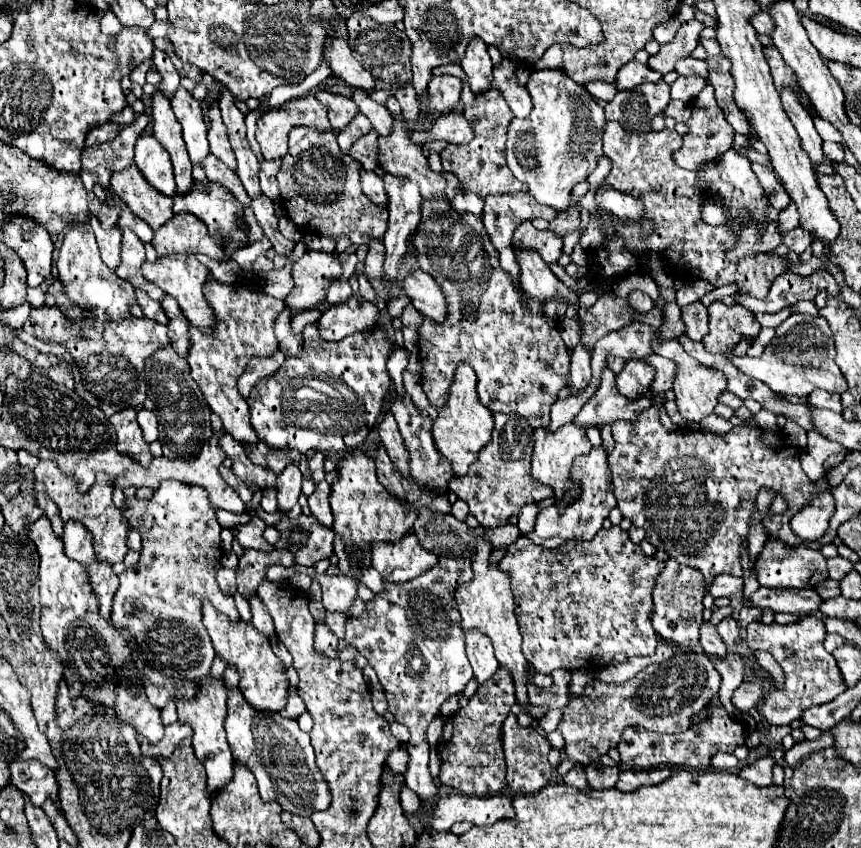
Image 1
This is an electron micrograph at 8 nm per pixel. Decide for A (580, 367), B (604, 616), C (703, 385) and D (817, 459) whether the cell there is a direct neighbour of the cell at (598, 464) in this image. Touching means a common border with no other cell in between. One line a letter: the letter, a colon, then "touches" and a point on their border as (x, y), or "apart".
A: apart
B: touches (560, 544)
C: apart
D: apart

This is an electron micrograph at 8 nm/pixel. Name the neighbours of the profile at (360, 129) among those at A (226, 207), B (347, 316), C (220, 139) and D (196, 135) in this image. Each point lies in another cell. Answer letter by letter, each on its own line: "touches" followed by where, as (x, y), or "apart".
A: apart
B: apart
C: apart
D: apart

